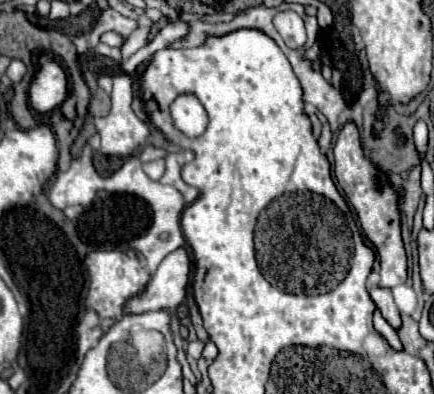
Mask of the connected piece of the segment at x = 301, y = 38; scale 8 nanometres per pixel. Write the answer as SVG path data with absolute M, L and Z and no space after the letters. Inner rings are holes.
M282 10L274 16L274 26L288 48L302 48L306 44L306 30L302 18L294 10Z

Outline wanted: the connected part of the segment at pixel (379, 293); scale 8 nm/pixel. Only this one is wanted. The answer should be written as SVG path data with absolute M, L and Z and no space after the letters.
M372 286L370 288L370 296L374 300L374 304L378 306L378 310L382 312L382 316L398 330L398 324L400 324L400 312L392 300L392 290L390 288L382 288L382 286Z

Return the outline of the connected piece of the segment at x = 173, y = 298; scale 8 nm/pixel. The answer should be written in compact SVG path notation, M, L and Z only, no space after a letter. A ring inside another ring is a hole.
M180 246L162 260L162 264L158 266L156 274L152 276L144 292L126 304L124 314L176 308L186 298L188 272L190 272L188 250L186 246Z

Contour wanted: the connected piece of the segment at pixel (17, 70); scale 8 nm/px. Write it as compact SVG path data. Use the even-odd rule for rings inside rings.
M12 60L12 64L8 66L6 74L8 74L8 78L12 82L20 82L24 78L24 74L26 74L26 64L22 60Z

